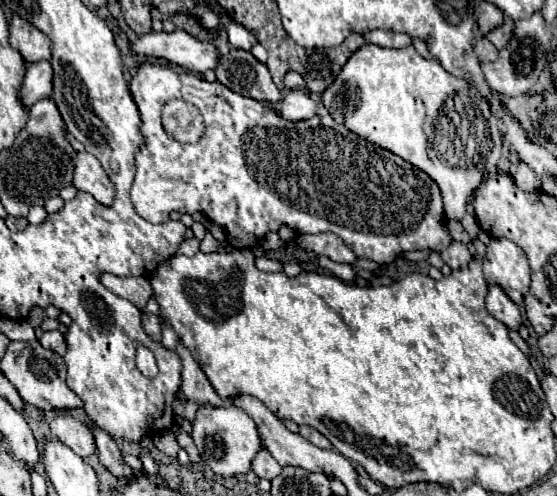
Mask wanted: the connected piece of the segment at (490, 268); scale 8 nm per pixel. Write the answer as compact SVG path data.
M492 238L486 246L484 276L488 284L502 286L516 304L522 304L530 288L528 258L508 238Z

